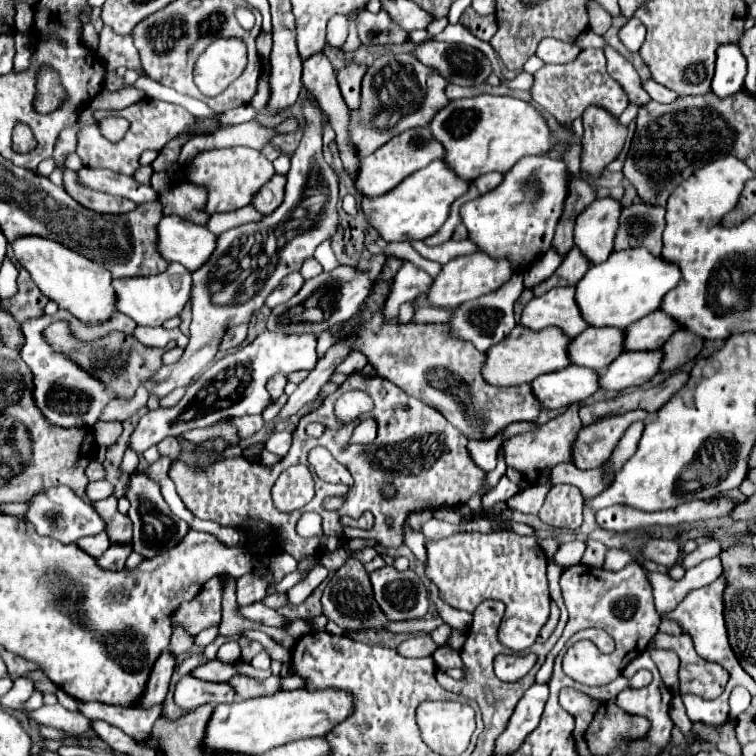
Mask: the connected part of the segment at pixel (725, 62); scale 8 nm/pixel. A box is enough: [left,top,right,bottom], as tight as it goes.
[712,44,746,98]

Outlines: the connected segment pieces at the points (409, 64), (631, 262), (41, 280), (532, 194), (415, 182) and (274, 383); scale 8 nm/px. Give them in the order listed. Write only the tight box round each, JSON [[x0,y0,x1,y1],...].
[[350,54,448,158],[576,248,678,330],[12,236,116,322],[460,156,570,272],[360,160,468,242],[266,374,286,398]]

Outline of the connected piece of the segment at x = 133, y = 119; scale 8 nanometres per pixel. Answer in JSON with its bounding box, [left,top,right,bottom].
[78,98,194,174]

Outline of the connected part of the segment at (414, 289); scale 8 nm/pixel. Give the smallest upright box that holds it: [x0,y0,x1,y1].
[384,260,432,320]

